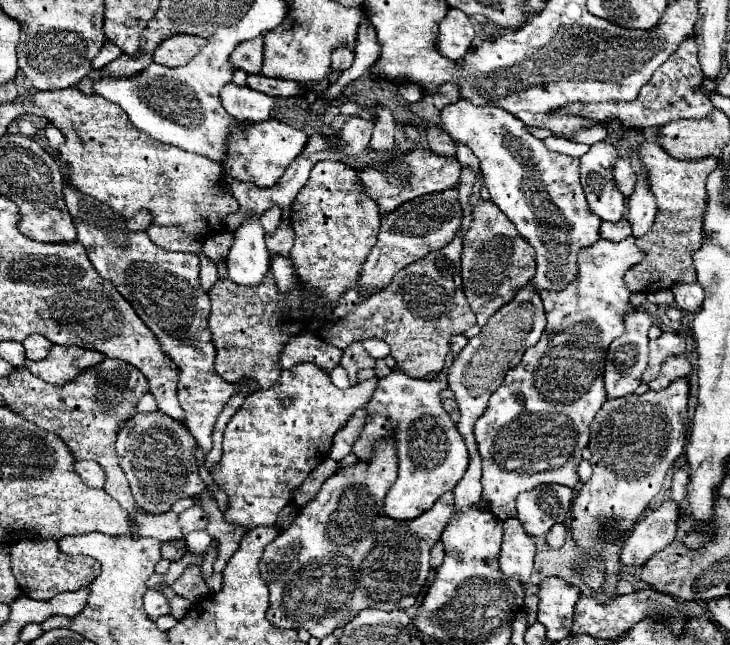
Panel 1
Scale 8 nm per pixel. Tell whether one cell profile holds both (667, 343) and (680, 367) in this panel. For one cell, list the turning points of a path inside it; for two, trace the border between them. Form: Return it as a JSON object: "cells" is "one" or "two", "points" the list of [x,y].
{"cells":"two","points":[[648,384],[657,378],[661,365],[668,358],[686,354]]}

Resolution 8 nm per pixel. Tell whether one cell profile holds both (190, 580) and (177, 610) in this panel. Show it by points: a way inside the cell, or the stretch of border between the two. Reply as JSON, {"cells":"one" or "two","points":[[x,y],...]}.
{"cells":"two","points":[[171,585],[176,594],[179,594],[180,596],[183,596],[184,598],[191,600],[193,603]]}

